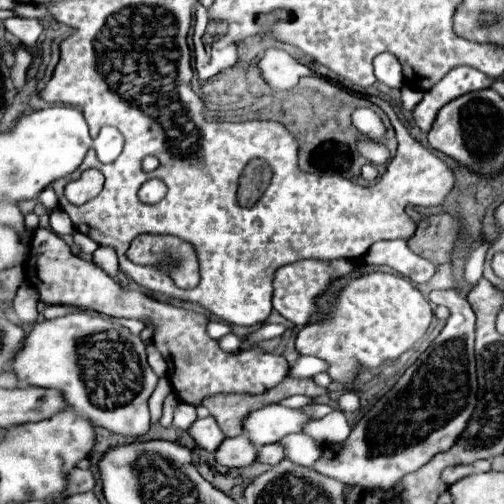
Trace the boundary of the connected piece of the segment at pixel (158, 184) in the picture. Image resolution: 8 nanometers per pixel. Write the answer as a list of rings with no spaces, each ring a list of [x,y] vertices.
[[[158,179],[145,182],[138,191],[138,197],[143,203],[155,204],[165,197],[167,187]]]

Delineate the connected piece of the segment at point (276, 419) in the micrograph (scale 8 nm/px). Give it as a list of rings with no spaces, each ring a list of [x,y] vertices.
[[[271,405],[265,409],[253,411],[245,419],[243,427],[251,443],[255,443],[257,447],[263,447],[263,445],[281,441],[285,435],[301,433],[309,421],[313,421],[313,417],[309,417],[301,409]]]

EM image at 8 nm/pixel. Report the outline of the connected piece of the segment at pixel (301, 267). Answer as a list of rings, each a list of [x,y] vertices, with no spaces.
[[[297,261],[291,265],[283,265],[277,269],[273,280],[272,306],[277,309],[285,319],[289,319],[293,325],[307,325],[317,309],[315,301],[319,295],[323,295],[327,291],[327,287],[343,277],[349,275],[351,271],[355,271],[357,265],[353,265],[351,261]]]

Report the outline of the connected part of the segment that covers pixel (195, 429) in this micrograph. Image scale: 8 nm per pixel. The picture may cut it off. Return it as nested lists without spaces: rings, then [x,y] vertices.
[[[207,417],[207,419],[197,419],[193,423],[193,427],[189,429],[191,437],[197,441],[199,447],[207,449],[207,451],[215,451],[215,447],[219,447],[219,443],[225,439],[223,431],[219,429],[217,421],[213,417]]]

